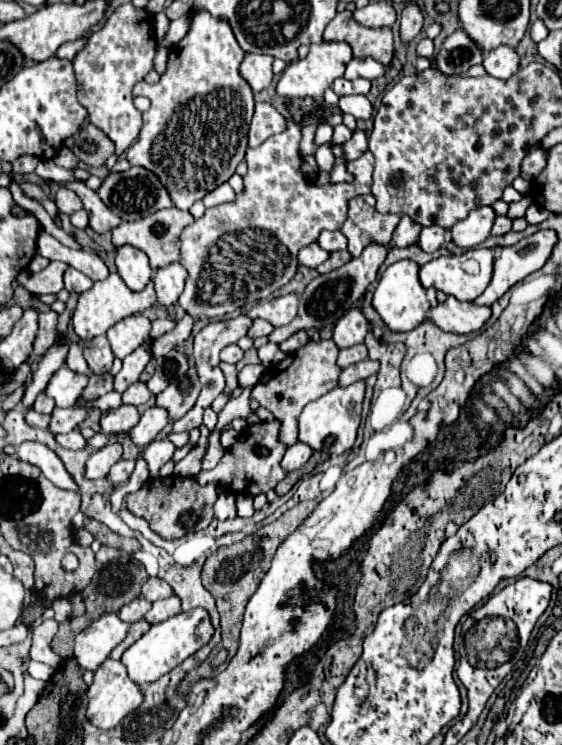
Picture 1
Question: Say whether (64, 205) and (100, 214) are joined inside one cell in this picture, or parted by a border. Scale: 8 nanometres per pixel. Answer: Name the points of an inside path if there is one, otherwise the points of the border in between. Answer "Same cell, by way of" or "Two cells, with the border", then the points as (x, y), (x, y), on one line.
Two cells, with the border (65, 184), (67, 187), (70, 187), (81, 198), (83, 208)

